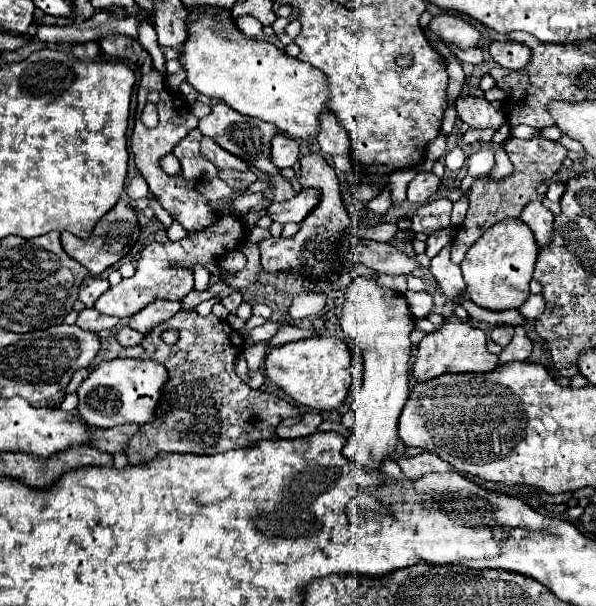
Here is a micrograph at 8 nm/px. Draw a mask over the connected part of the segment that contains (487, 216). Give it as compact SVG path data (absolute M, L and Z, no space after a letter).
M536 137L536 139L508 139L504 145L504 151L508 153L510 161L514 163L514 175L502 181L492 181L488 177L480 177L472 183L470 189L470 207L466 213L466 219L456 231L456 237L452 241L452 261L460 263L470 249L470 245L480 237L482 231L486 231L490 225L494 225L500 219L506 217L520 217L522 205L526 201L542 201L542 197L536 193L536 185L544 179L550 179L562 165L566 157L566 149L550 139Z

